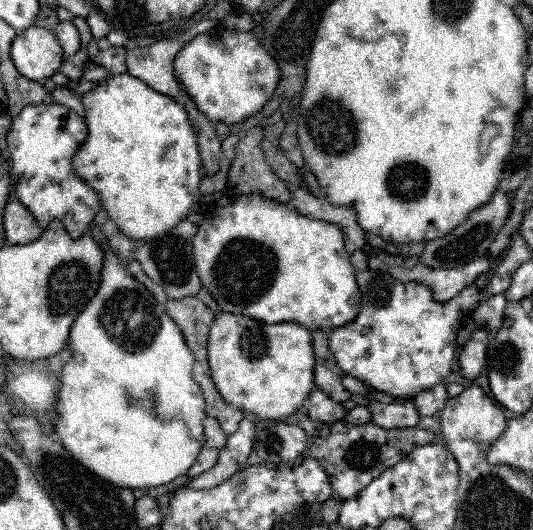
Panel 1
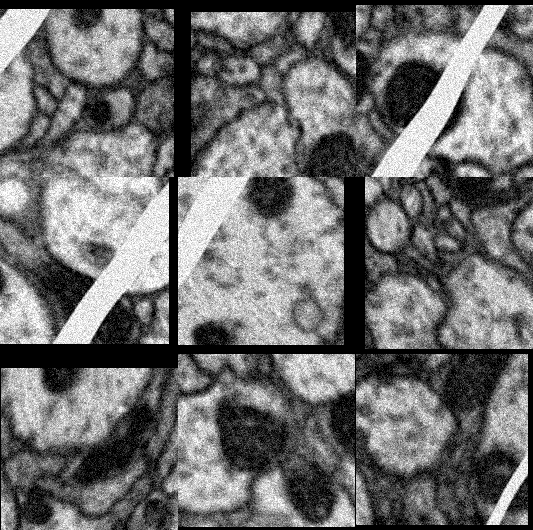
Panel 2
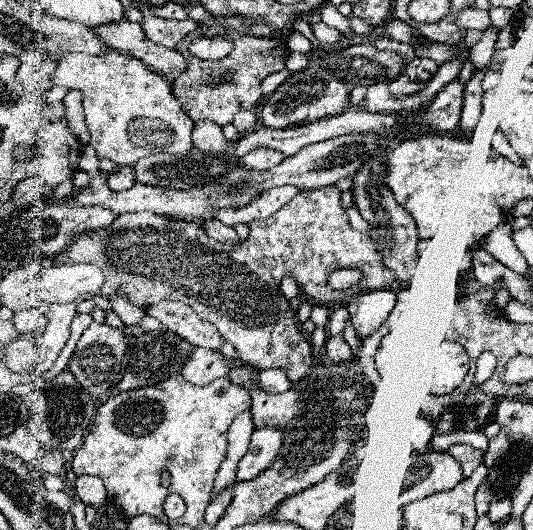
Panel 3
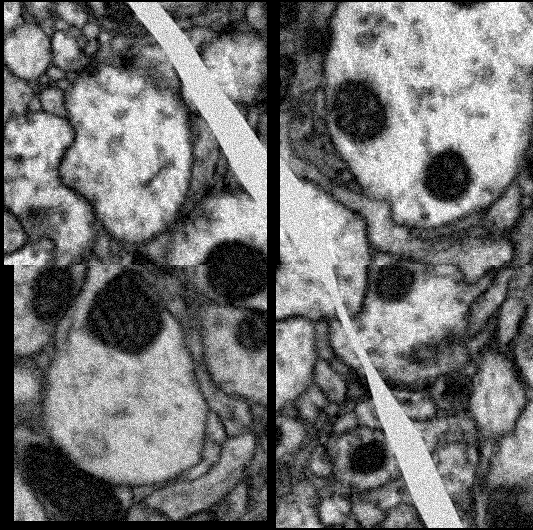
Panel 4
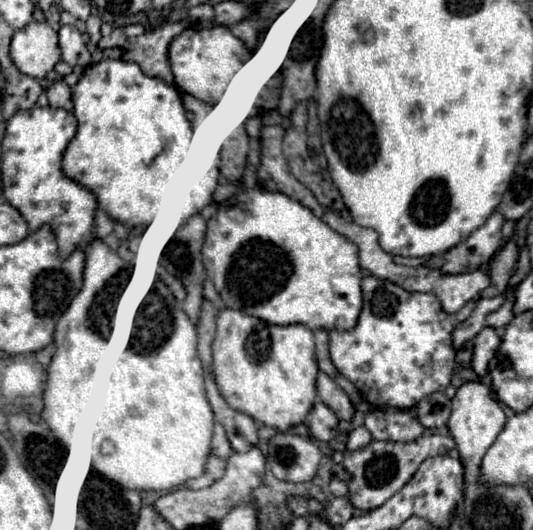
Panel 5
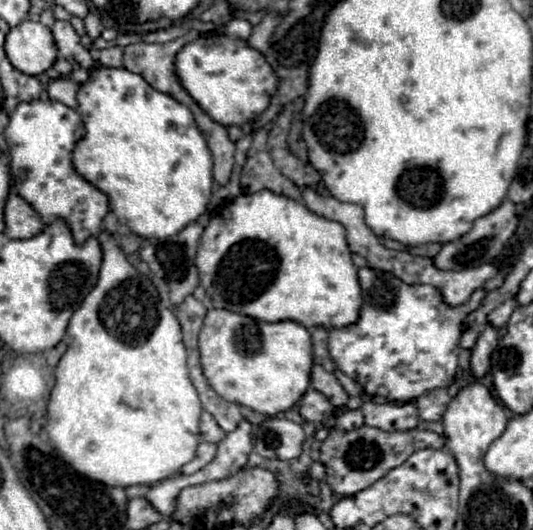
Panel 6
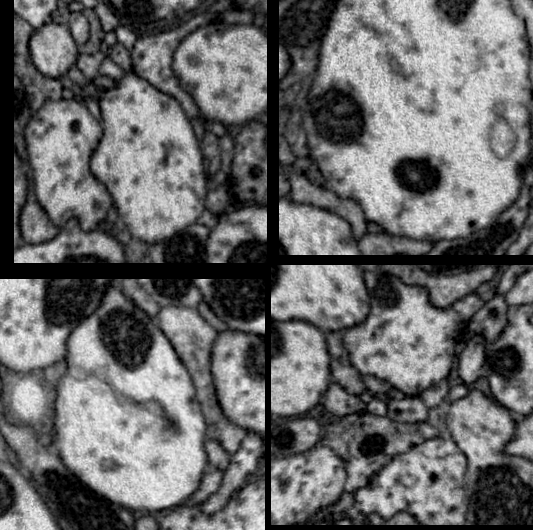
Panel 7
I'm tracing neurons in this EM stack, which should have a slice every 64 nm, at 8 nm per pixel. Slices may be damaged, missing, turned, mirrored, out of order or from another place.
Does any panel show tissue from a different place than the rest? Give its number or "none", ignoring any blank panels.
3

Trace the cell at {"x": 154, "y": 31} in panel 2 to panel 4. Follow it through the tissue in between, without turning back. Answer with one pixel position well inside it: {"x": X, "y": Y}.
{"x": 324, "y": 376}

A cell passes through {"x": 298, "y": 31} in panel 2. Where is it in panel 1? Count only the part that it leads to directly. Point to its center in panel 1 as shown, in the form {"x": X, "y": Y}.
{"x": 472, "y": 357}

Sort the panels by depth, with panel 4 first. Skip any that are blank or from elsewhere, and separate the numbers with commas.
4, 5, 6, 1, 7, 2

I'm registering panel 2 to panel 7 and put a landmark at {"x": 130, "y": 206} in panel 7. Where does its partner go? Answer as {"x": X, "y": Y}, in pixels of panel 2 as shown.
{"x": 286, "y": 361}

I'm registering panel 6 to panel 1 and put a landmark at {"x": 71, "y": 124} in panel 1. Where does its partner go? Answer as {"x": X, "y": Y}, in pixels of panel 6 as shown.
{"x": 70, "y": 122}

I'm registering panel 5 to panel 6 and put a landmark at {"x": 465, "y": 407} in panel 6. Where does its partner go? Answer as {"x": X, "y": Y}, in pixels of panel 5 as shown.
{"x": 465, "y": 410}

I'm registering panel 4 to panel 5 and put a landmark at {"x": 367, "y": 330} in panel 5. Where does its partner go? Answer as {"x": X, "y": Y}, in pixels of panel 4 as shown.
{"x": 375, "y": 316}

